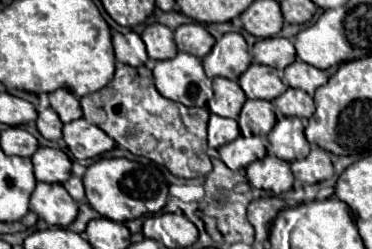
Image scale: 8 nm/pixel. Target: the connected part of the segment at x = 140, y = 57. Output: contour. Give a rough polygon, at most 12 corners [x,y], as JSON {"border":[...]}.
{"border":[[133,31],[113,33],[117,61],[141,67],[149,61]]}

